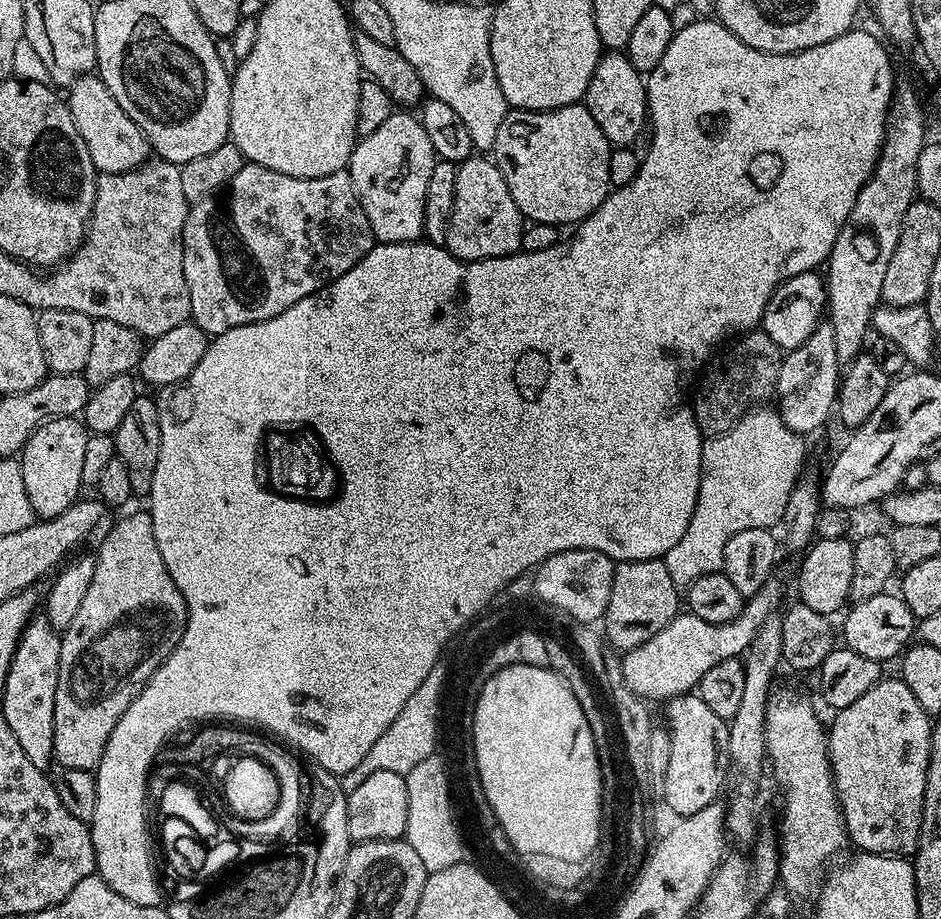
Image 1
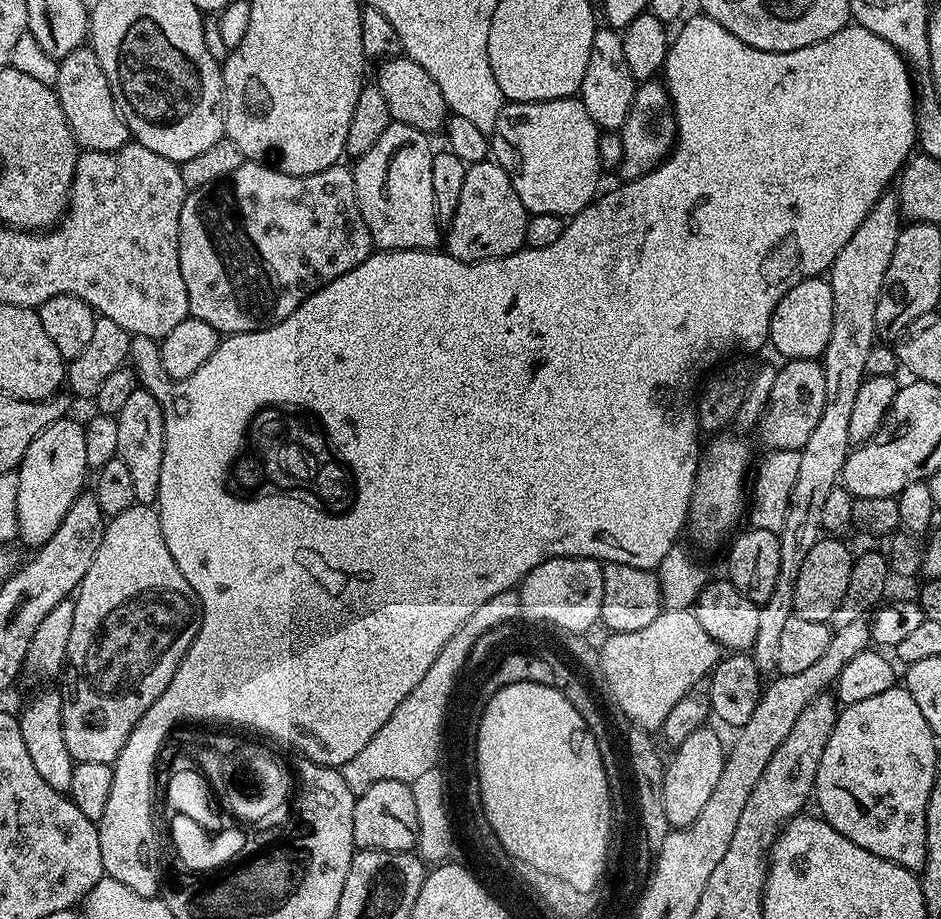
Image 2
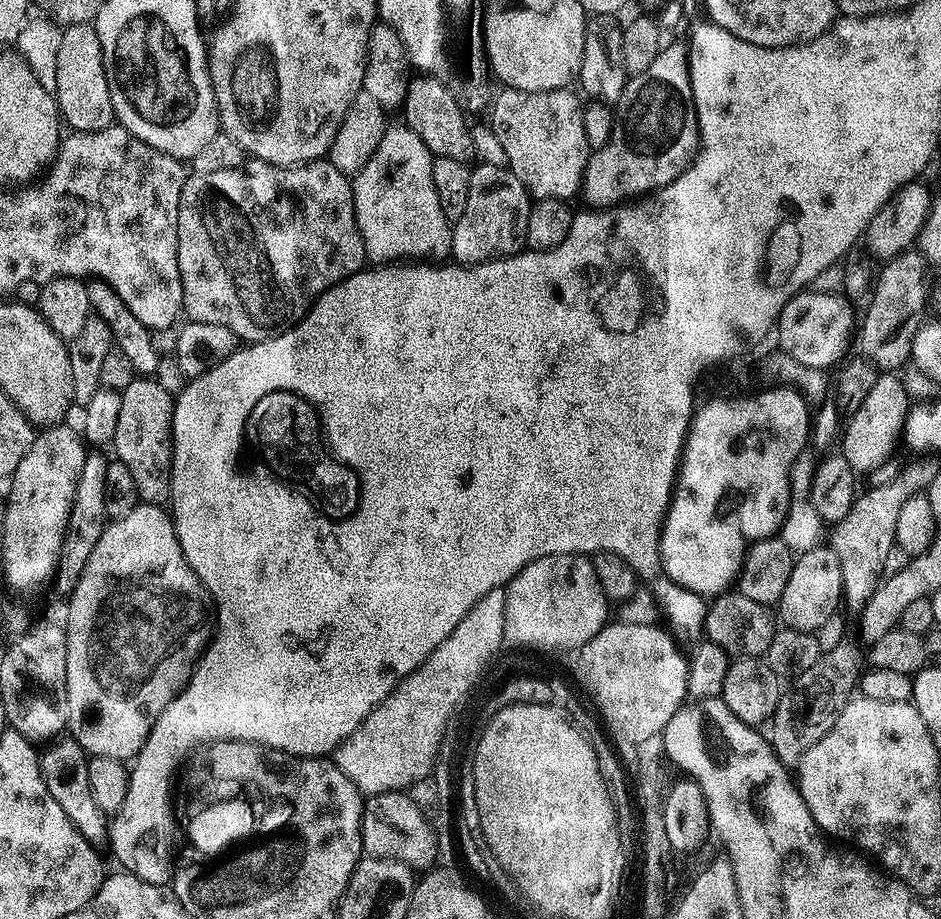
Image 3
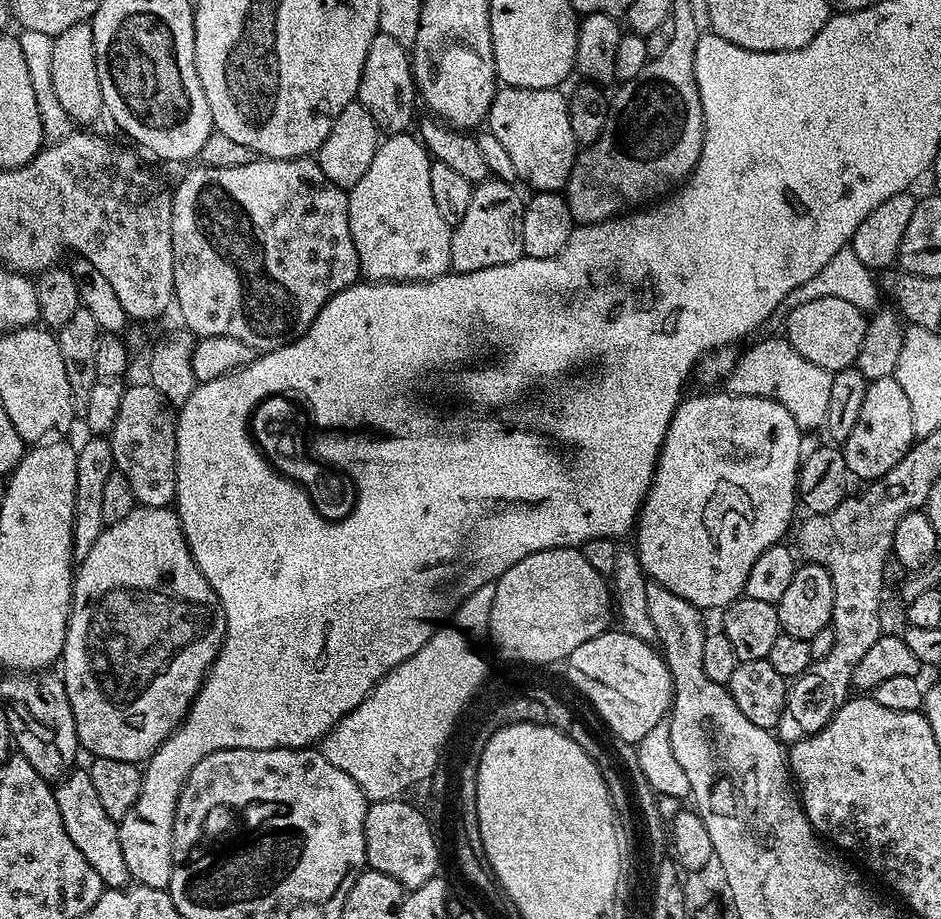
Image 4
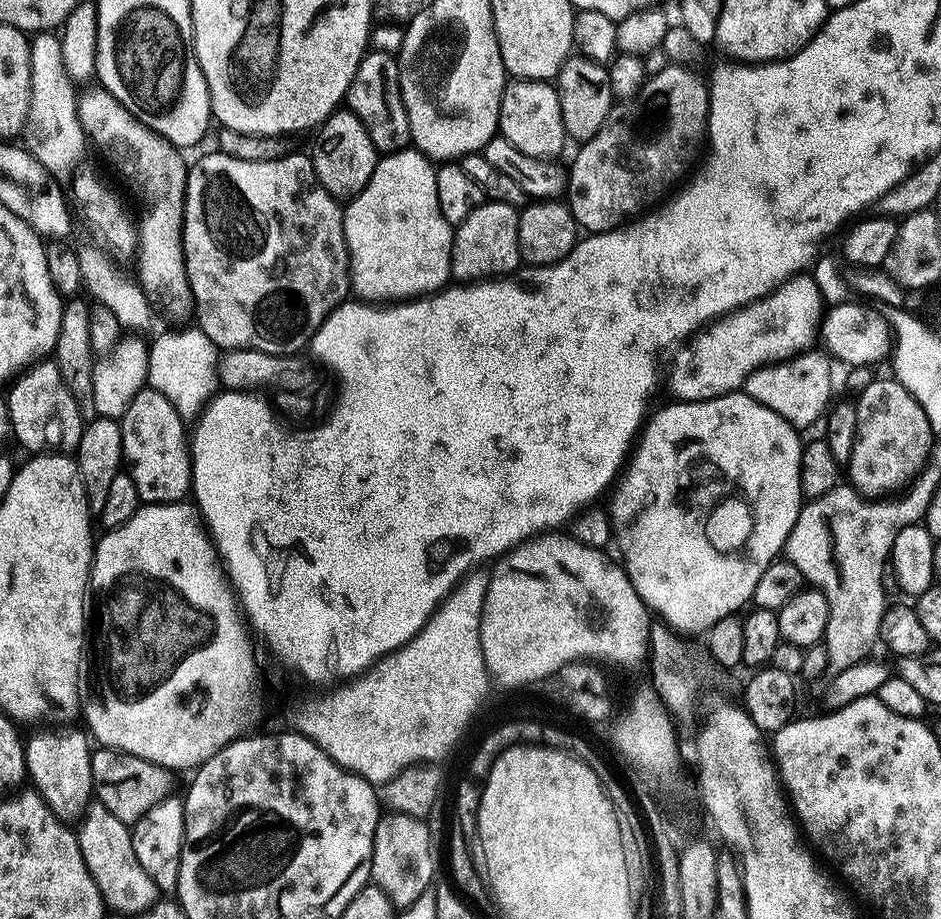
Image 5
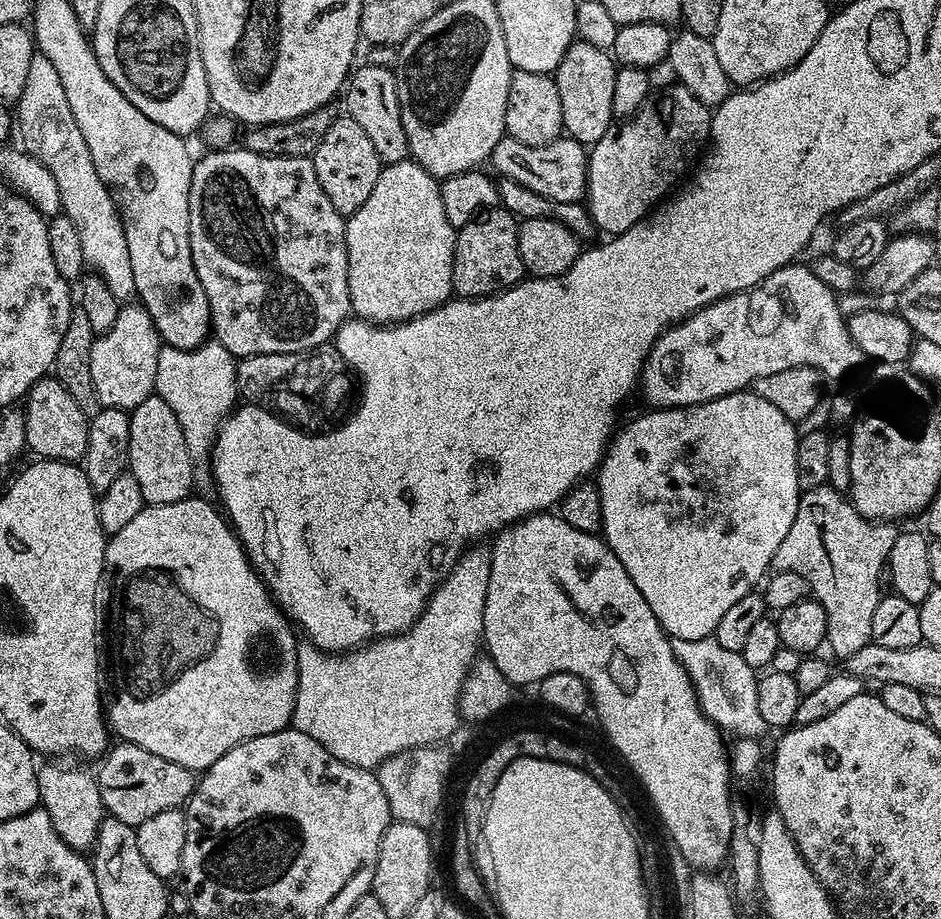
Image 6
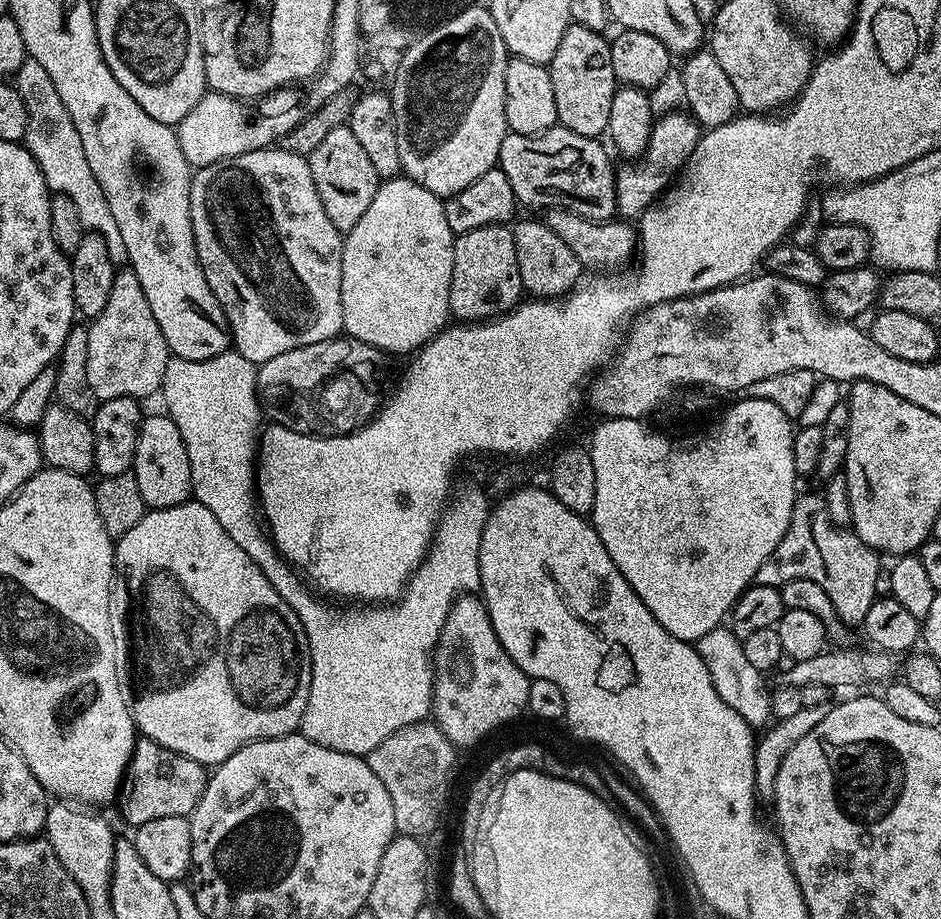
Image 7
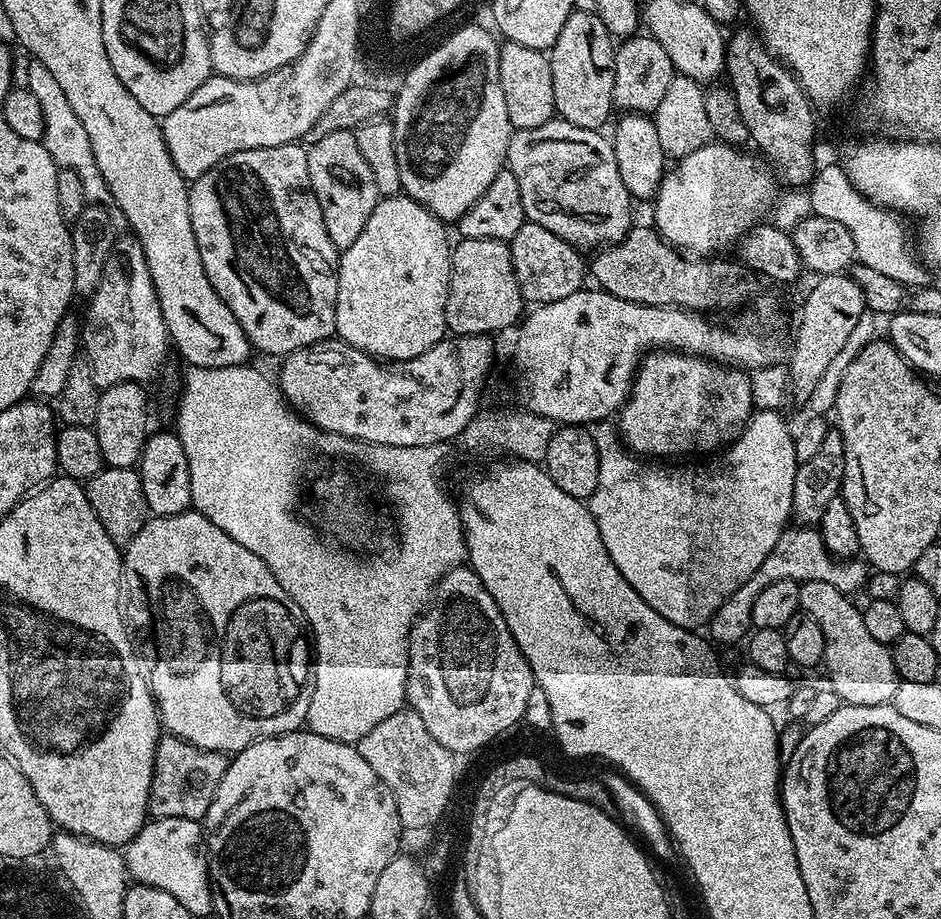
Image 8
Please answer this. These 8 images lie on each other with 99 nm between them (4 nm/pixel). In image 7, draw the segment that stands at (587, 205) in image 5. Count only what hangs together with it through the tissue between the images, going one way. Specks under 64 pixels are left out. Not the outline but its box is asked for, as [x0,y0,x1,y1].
[615,110,701,218]

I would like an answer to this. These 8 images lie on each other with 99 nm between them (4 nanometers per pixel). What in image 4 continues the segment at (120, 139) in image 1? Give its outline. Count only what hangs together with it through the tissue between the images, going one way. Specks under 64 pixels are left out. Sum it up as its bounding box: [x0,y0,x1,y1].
[50,22,106,126]

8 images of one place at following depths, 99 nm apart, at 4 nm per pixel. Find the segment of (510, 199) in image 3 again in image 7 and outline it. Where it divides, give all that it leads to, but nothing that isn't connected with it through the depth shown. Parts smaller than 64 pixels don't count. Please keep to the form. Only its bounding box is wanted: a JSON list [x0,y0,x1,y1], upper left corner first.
[449,224,522,322]

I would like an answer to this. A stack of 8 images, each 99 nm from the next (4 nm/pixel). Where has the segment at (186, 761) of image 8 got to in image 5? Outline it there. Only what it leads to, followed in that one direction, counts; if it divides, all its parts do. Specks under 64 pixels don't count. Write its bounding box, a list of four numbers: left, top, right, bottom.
[92,747,173,825]

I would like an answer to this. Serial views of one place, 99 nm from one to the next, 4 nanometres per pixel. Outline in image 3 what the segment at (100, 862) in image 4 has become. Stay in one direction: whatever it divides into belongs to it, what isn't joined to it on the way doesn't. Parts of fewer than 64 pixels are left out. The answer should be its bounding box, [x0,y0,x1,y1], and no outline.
[40,734,110,845]

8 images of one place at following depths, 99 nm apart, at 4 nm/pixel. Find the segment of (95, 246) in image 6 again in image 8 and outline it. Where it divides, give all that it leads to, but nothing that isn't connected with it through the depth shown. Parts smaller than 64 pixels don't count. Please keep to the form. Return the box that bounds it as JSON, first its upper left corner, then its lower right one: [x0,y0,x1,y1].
[26,62,112,206]

